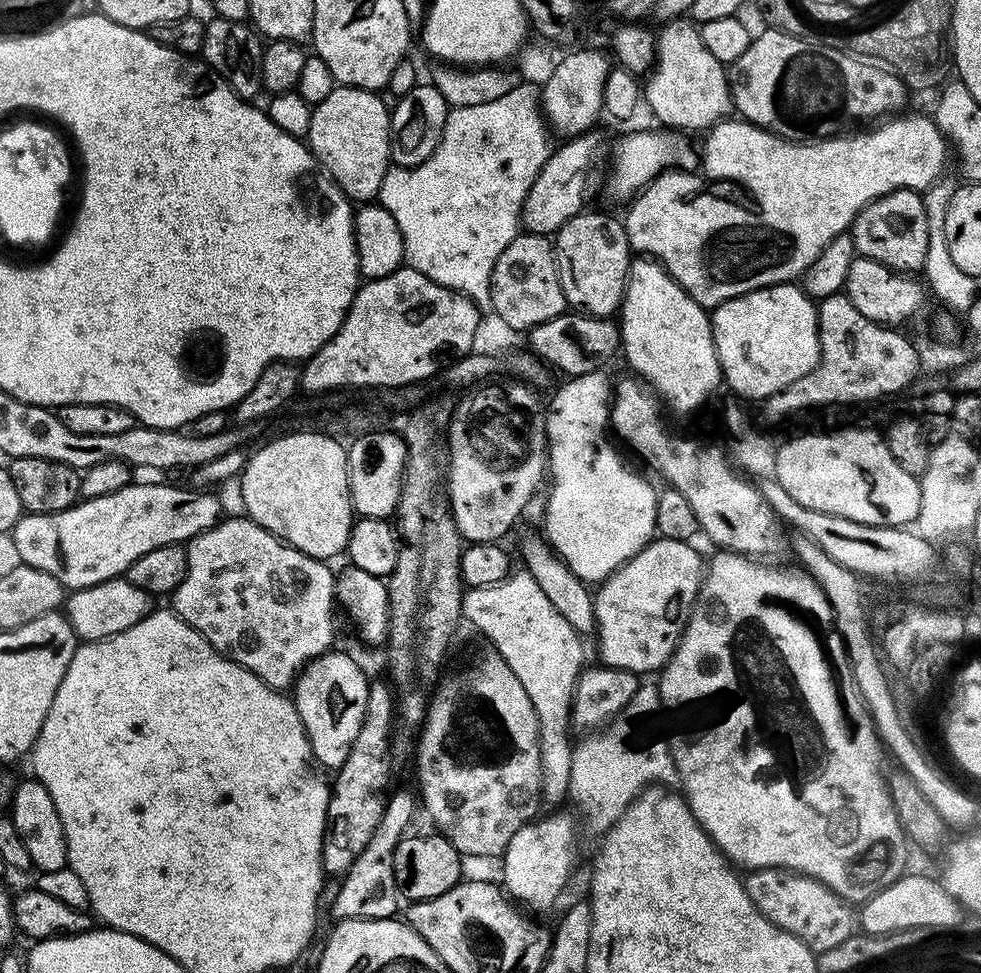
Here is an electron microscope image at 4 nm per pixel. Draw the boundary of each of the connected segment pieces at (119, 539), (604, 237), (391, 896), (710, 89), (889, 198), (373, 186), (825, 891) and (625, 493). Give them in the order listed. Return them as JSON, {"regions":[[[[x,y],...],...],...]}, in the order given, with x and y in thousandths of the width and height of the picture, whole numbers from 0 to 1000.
{"regions":[[[[131,495],[127,502],[116,504],[107,510],[83,513],[61,526],[34,526],[21,529],[12,542],[10,554],[14,556],[20,579],[29,580],[44,588],[50,588],[66,605],[91,604],[109,596],[125,593],[130,584],[145,569],[153,569],[161,561],[188,559],[203,547],[217,543],[226,533],[224,514],[216,504],[197,504],[195,501],[178,502],[175,497],[139,497]]],[[[596,216],[579,225],[565,243],[567,272],[580,316],[592,324],[619,328],[635,311],[643,279],[644,258],[635,227]]],[[[402,814],[394,819],[387,847],[377,865],[373,867],[373,874],[369,874],[369,878],[346,905],[347,914],[338,925],[338,937],[344,947],[398,946],[407,938],[404,936],[407,935],[408,929],[410,933],[410,918],[406,902],[402,898],[402,874],[417,854],[416,846],[424,835],[424,826],[426,830],[426,822],[416,814]]],[[[700,17],[682,21],[674,26],[668,40],[668,67],[661,83],[656,86],[655,100],[670,123],[676,131],[683,134],[715,134],[721,135],[728,127],[745,118],[747,114],[746,99],[743,97],[741,71],[734,66],[731,60],[726,59],[724,51],[716,44],[710,26]]],[[[917,193],[887,207],[870,226],[866,242],[876,262],[901,271],[910,280],[937,281],[944,269],[945,257],[945,224],[941,200],[928,193]]],[[[344,88],[318,113],[312,147],[322,168],[360,208],[382,207],[398,172],[400,120],[387,99],[374,90]]],[[[772,893],[764,897],[762,900],[762,904],[760,902],[758,906],[759,913],[776,939],[792,954],[813,963],[830,980],[848,976],[866,962],[870,936],[863,926],[857,921],[850,920],[844,913],[840,912],[840,909],[834,908],[824,900],[817,900],[814,897],[806,897],[798,893]]],[[[609,380],[601,384],[593,384],[585,386],[574,392],[575,396],[567,403],[567,408],[564,409],[563,415],[558,416],[559,424],[559,479],[558,484],[563,489],[563,503],[559,506],[559,515],[555,518],[555,551],[564,567],[574,576],[575,581],[586,590],[590,596],[594,596],[600,602],[611,601],[613,598],[620,595],[624,589],[631,586],[639,576],[645,576],[654,564],[666,554],[669,547],[669,511],[670,503],[665,503],[665,497],[656,489],[651,489],[638,474],[632,470],[630,461],[624,457],[622,447],[622,433],[624,431],[625,416],[625,392],[620,392],[620,386],[616,380]]]]}

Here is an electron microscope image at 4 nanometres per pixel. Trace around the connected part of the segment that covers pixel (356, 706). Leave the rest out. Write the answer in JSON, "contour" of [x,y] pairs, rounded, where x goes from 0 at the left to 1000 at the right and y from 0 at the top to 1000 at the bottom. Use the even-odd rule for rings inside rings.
{"contour":[[[335,668],[314,679],[300,700],[300,723],[318,765],[321,784],[335,791],[347,789],[353,783],[353,775],[357,775],[357,767],[365,758],[377,706],[370,689],[353,671],[343,669]]]}

